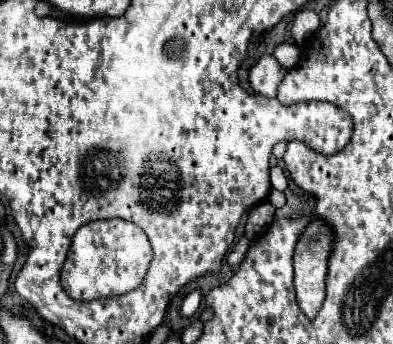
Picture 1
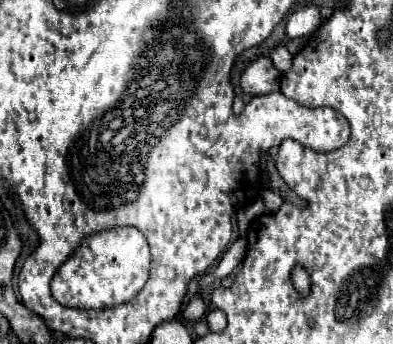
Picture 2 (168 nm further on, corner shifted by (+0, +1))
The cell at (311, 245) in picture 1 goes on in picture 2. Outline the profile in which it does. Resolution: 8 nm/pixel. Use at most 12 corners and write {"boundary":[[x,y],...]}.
{"boundary":[[294,266],[292,284],[300,296],[310,294],[310,274]]}

